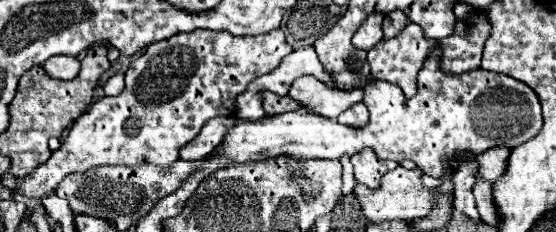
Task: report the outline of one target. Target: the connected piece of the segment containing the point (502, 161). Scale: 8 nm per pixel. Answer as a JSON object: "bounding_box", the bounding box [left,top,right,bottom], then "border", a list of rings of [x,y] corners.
{"bounding_box":[476,146,510,184],"border":[[[496,146],[488,152],[484,152],[480,158],[476,158],[478,160],[476,178],[494,184],[506,172],[508,158],[510,158],[510,150],[506,146]]]}

